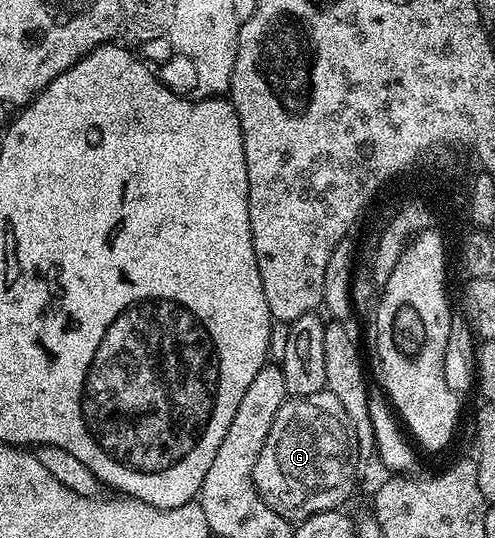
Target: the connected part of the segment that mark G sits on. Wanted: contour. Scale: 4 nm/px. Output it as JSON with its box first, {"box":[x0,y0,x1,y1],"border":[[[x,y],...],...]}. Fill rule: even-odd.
{"box":[254,390,361,522],"border":[[[325,390],[309,396],[293,396],[284,401],[284,405],[280,407],[278,414],[274,414],[274,426],[270,426],[270,434],[266,434],[266,446],[262,446],[262,454],[258,454],[258,462],[254,466],[254,482],[258,494],[264,499],[266,506],[270,506],[290,522],[299,522],[319,512],[339,509],[343,505],[340,503],[351,494],[352,487],[356,484],[356,464],[359,465],[360,463],[361,458],[356,449],[356,431],[352,429],[350,418],[346,418],[346,409],[342,407],[342,402],[338,402],[338,398],[334,398],[334,394]]]}

